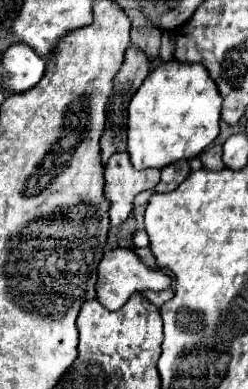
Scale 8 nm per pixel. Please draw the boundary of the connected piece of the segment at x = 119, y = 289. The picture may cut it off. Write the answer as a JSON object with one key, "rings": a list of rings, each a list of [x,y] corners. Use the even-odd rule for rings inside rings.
{"rings":[[[112,249],[106,251],[100,265],[98,265],[98,281],[96,281],[96,299],[108,309],[116,311],[120,309],[132,293],[142,291],[142,289],[166,289],[170,285],[170,277],[162,273],[160,269],[150,269],[146,267],[138,255],[132,249]]]}

